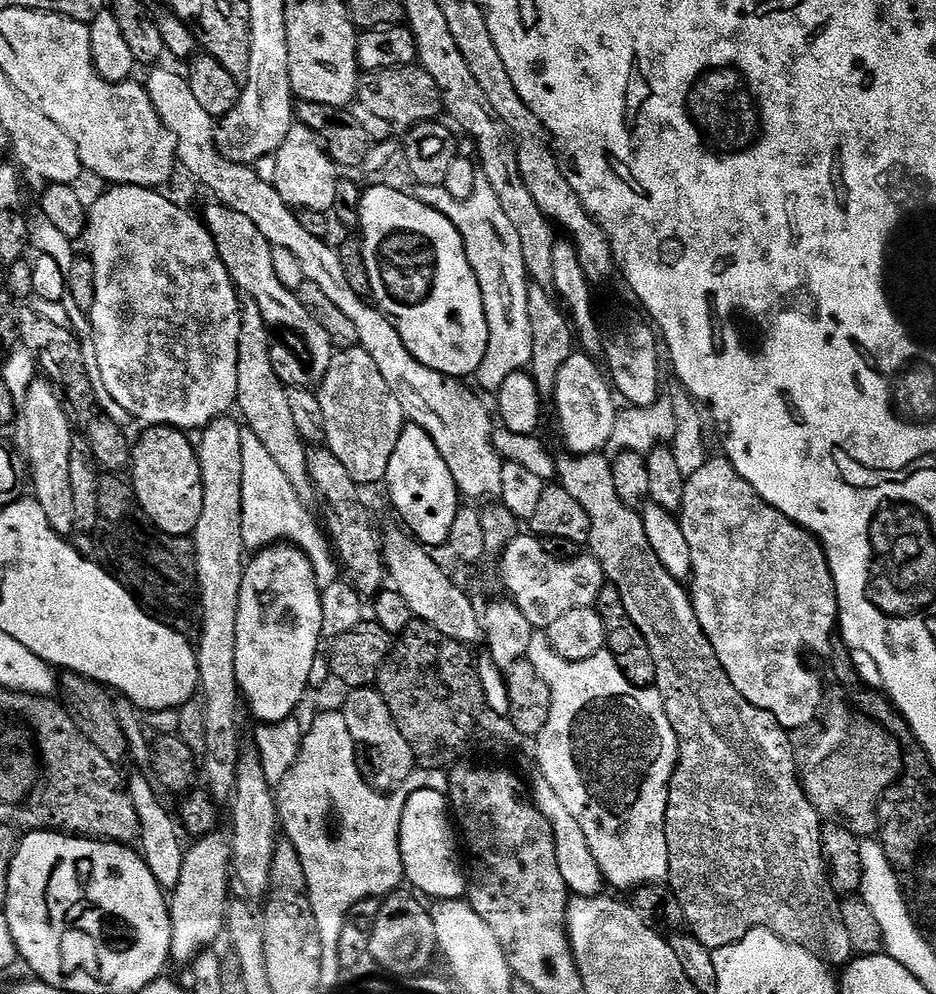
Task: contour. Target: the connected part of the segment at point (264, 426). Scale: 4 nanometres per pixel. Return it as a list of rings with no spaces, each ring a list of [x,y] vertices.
[[[244,296],[240,302],[242,318],[242,334],[238,334],[238,394],[236,404],[239,415],[246,425],[247,431],[258,434],[262,446],[270,453],[270,458],[278,462],[282,474],[290,478],[290,484],[305,502],[317,499],[316,490],[312,486],[308,469],[308,453],[304,440],[298,434],[298,426],[294,426],[294,418],[290,414],[290,398],[288,389],[278,382],[278,374],[270,367],[270,350],[274,343],[273,333],[266,318],[262,318],[262,310],[258,310],[258,302],[254,298]]]

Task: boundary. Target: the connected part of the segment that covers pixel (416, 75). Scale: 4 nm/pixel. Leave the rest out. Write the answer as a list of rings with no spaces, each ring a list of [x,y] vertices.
[[[419,66],[387,68],[381,72],[361,75],[360,85],[356,88],[356,100],[371,113],[400,130],[407,130],[414,124],[435,121],[444,106],[434,78],[430,78],[430,74],[426,74],[426,70]]]

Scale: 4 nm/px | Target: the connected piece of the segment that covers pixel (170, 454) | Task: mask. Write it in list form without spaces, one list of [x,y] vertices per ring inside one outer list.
[[[164,424],[148,426],[143,429],[140,441],[135,441],[130,461],[130,483],[136,491],[142,510],[166,534],[191,537],[198,526],[198,518],[202,518],[202,470],[200,457],[195,443],[188,441],[189,433],[179,428],[168,428]]]

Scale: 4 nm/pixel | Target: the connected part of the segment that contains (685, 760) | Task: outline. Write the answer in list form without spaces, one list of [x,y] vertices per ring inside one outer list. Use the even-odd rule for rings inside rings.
[[[591,452],[588,456],[564,454],[561,460],[559,457],[555,461],[555,466],[560,487],[564,488],[566,494],[570,494],[581,504],[582,510],[586,510],[586,518],[590,518],[590,538],[587,542],[590,555],[602,566],[605,581],[613,584],[618,590],[618,594],[622,594],[622,606],[626,606],[626,614],[630,614],[634,626],[638,626],[638,630],[642,630],[642,634],[650,646],[650,654],[654,654],[654,666],[656,667],[654,687],[662,698],[664,709],[670,718],[670,726],[674,726],[674,734],[678,738],[680,753],[676,759],[676,769],[668,787],[668,805],[666,806],[666,822],[664,823],[666,850],[668,851],[668,879],[666,884],[677,896],[678,903],[682,906],[687,931],[696,936],[698,942],[702,942],[702,946],[715,950],[722,946],[738,943],[741,936],[744,936],[750,930],[769,928],[771,932],[778,934],[778,938],[782,938],[794,946],[802,946],[802,950],[806,950],[821,963],[847,965],[853,959],[854,953],[847,929],[845,929],[843,919],[840,917],[841,901],[838,899],[836,891],[830,886],[826,866],[822,862],[822,846],[820,845],[822,818],[806,798],[804,788],[800,784],[794,740],[788,737],[791,736],[789,729],[782,727],[766,710],[758,710],[758,706],[746,702],[746,698],[742,698],[742,694],[738,694],[738,690],[734,690],[734,682],[730,682],[726,670],[722,670],[722,662],[718,662],[718,654],[714,654],[714,646],[710,646],[710,642],[694,614],[689,589],[681,581],[671,577],[666,567],[659,562],[657,555],[654,554],[653,547],[650,546],[649,539],[646,538],[641,513],[635,508],[628,508],[626,502],[622,502],[622,498],[618,498],[618,490],[614,490],[611,459],[598,452]]]

